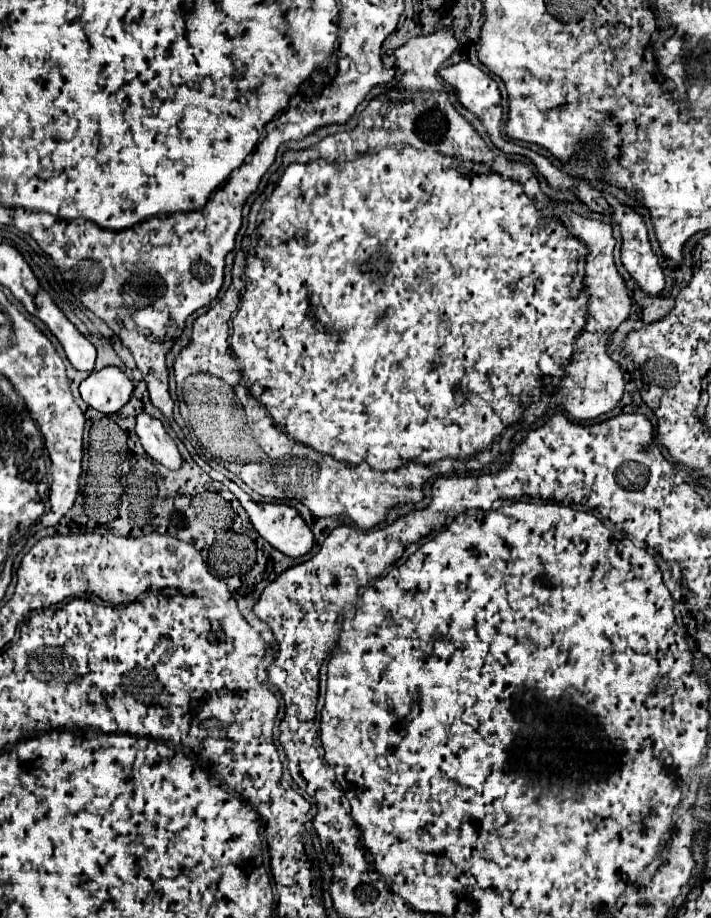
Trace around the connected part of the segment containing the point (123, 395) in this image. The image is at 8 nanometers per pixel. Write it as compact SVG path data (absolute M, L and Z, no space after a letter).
M106 366L98 372L92 372L80 384L82 400L102 414L118 412L128 402L132 390L134 382L118 366Z

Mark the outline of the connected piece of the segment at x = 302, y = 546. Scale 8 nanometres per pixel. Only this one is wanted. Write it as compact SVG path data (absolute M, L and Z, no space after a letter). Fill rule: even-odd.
M194 452L192 456L196 458L196 462L198 462L200 468L204 468L214 480L222 482L224 486L230 488L230 492L236 494L236 498L240 500L242 508L248 512L252 526L258 530L258 534L260 534L266 542L270 542L276 550L280 550L282 554L288 554L288 556L304 556L306 552L310 552L310 548L312 548L312 544L314 544L314 536L312 536L312 530L308 528L308 524L304 522L304 518L298 514L296 508L286 506L286 504L260 504L260 502L254 502L254 500L250 500L250 496L248 496L240 486L236 486L234 482L230 482L228 478L224 478L220 472L212 470L204 460L200 460L200 458L196 456L196 452ZM264 508L268 508L268 510L264 510Z

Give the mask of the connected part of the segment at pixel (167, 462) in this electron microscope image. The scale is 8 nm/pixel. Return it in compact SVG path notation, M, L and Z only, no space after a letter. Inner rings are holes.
M138 414L136 416L136 434L146 450L148 456L152 456L156 462L162 466L176 470L182 464L182 456L176 448L176 442L172 436L166 432L160 420L148 416L148 414Z

